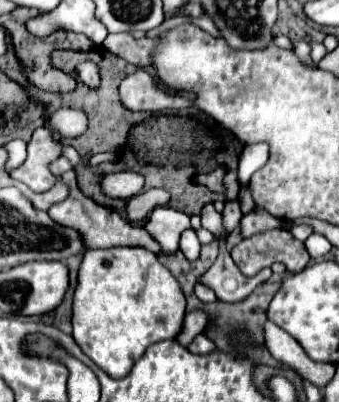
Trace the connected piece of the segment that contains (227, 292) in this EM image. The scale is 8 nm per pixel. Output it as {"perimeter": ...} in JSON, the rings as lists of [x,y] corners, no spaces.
{"perimeter":[[[220,239],[220,255],[216,259],[216,263],[210,267],[208,273],[204,273],[204,277],[200,279],[204,285],[212,287],[216,297],[228,303],[238,303],[242,299],[246,299],[260,283],[264,283],[266,279],[270,279],[272,271],[270,269],[262,269],[258,275],[254,277],[246,277],[240,273],[240,269],[236,267],[236,263],[230,259],[228,249],[224,247],[224,239]]]}

